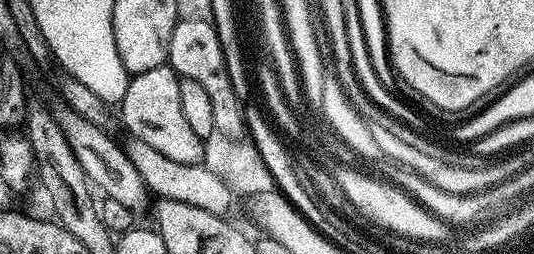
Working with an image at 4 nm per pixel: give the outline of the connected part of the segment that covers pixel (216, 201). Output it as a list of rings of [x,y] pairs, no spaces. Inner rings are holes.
[[[127,139],[127,142],[123,141],[121,146],[129,162],[133,163],[141,179],[144,180],[144,186],[149,194],[165,201],[189,203],[189,207],[201,207],[201,211],[213,211],[220,215],[228,212],[226,209],[229,189],[224,178],[214,168],[205,169],[202,164],[173,163],[169,155],[161,155],[161,151],[149,147],[149,143],[144,141]]]

